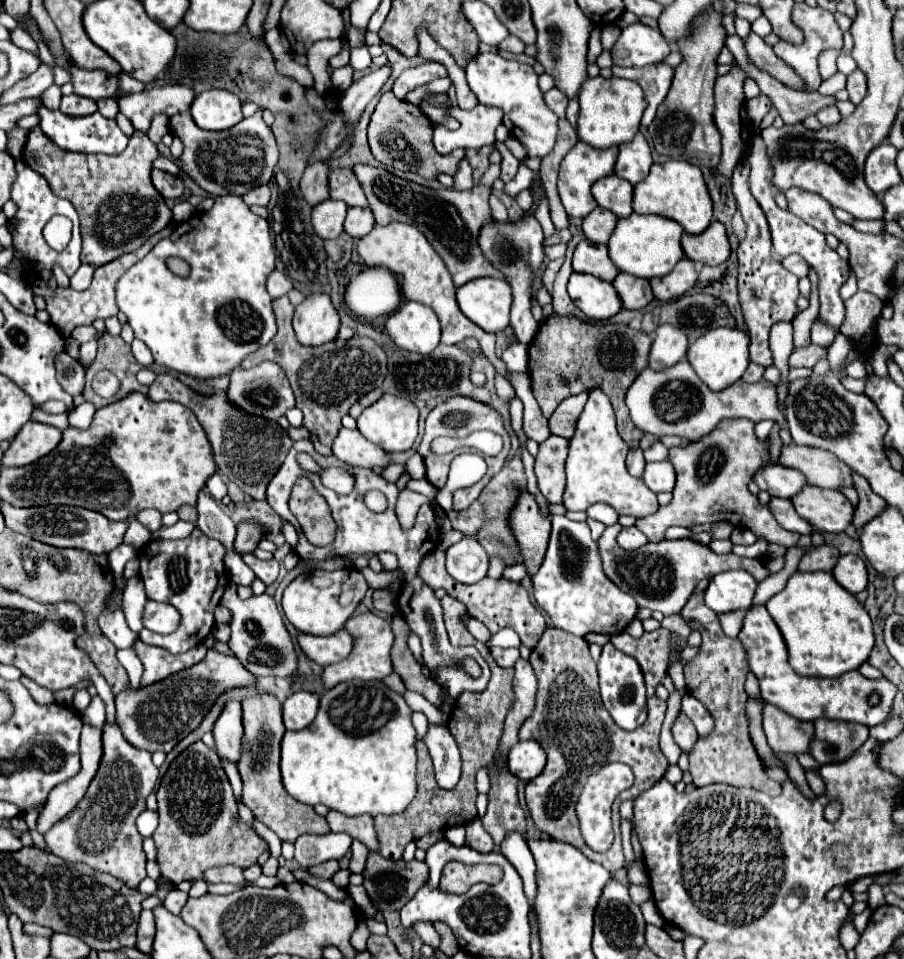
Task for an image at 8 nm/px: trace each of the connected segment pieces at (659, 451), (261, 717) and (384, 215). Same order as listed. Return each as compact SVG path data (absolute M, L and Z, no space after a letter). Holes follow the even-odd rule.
M655 441L647 451L645 451L645 461L665 461L669 455L669 449L661 443L661 441Z
M263 693L243 699L241 705L243 705L245 735L237 767L243 779L243 803L255 813L259 821L263 821L271 831L275 831L281 841L295 843L295 839L303 833L313 835L329 833L325 817L317 815L311 805L303 805L297 799L293 799L283 789L279 773L279 753L285 727L281 721L281 703L277 701L277 697L273 693Z
M357 163L353 167L353 173L357 175L365 191L375 223L387 225L391 221L401 221L421 229L427 241L433 245L433 249L441 255L447 271L453 277L455 287L461 287L475 277L485 277L485 275L503 277L495 267L491 267L491 263L487 263L487 259L483 259L483 253L479 251L479 245L477 245L479 227L483 227L483 223L491 217L489 193L493 189L493 181L499 177L499 165L489 165L489 169L479 179L479 183L467 191L429 189L413 181L395 177L383 167L373 167L363 163ZM431 191L433 191L433 203L431 203Z

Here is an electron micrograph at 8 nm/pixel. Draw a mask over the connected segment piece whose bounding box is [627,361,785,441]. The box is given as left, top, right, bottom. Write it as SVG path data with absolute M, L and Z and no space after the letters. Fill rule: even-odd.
M679 361L677 365L673 365L667 371L653 371L653 369L645 369L635 383L629 387L627 391L627 407L631 411L631 419L633 423L643 429L645 433L651 433L655 437L661 435L679 435L685 439L701 439L703 435L711 433L715 429L715 425L721 419L727 417L745 417L751 421L763 421L763 419L773 419L781 427L785 424L785 416L777 409L777 391L775 385L761 379L757 383L745 383L743 379L739 379L737 383L733 383L731 387L715 393L711 391L705 383L701 383L701 379L695 375L695 371L691 369L691 365L687 361ZM677 381L677 389L661 389L667 383ZM691 407L691 419L685 417L685 409Z

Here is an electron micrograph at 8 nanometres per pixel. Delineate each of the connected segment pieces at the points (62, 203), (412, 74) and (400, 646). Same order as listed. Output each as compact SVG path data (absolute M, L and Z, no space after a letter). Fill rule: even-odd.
M17 163L17 179L11 187L11 201L17 205L17 213L15 213L15 227L13 227L13 249L17 251L17 261L19 261L19 267L17 269L11 269L11 271L27 271L23 265L29 265L33 267L35 265L35 271L45 271L45 269L51 269L55 265L61 265L61 269L65 273L75 273L77 267L81 265L79 261L79 253L81 253L81 235L79 235L79 217L77 217L77 211L71 203L67 203L65 199L59 199L51 193L51 189L47 187L47 181L31 171L25 163ZM53 215L65 215L73 221L73 237L69 241L69 245L63 249L63 251L55 251L47 245L47 241L43 239L43 227L45 223L53 217Z
M435 61L421 63L417 67L411 67L411 69L403 71L397 77L397 81L393 83L393 93L397 98L404 99L407 91L411 91L413 87L429 83L429 81L439 79L439 77L447 77L447 69L441 63L435 63Z
M397 611L393 615L393 633L395 633L395 643L391 649L391 661L393 661L393 671L401 675L405 687L409 691L421 693L429 703L439 705L441 703L441 689L435 685L427 675L423 675L419 663L415 661L411 649L407 647L407 637L409 637L409 625L403 619L403 615Z

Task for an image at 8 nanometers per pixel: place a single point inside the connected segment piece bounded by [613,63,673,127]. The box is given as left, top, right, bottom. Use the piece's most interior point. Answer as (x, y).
(655, 80)

